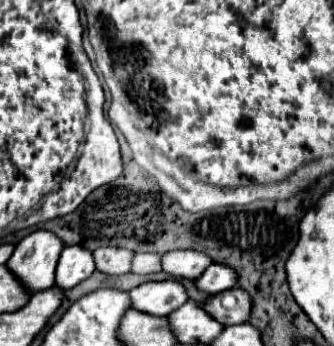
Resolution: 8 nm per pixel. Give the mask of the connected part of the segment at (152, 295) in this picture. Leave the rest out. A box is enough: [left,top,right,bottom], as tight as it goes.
[129,280,187,316]

